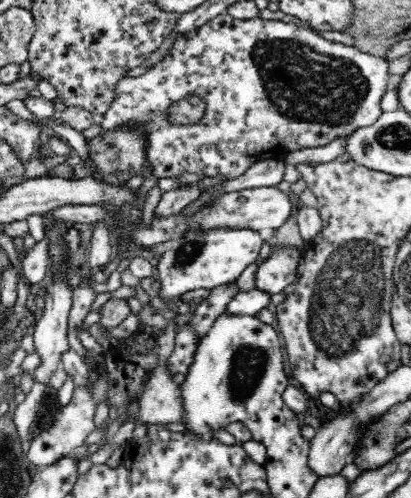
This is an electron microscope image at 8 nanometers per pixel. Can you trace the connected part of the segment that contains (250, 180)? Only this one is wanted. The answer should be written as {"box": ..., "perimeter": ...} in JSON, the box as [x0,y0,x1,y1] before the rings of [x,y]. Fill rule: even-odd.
{"box":[223,162,285,193],"perimeter":[[[259,162],[250,166],[241,176],[226,180],[223,193],[252,189],[252,187],[274,187],[283,181],[285,166],[282,163]]]}

